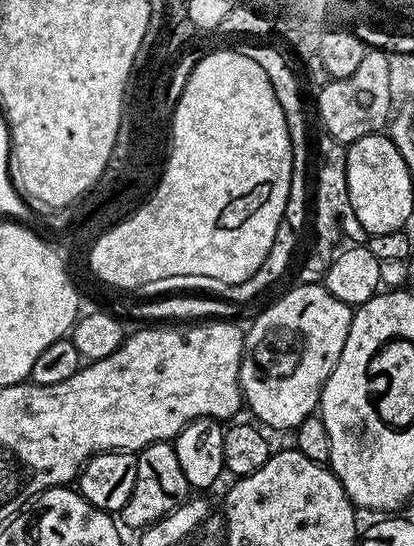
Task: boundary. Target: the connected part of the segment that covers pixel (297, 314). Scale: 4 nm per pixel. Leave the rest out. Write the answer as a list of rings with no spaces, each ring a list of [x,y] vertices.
[[[323,284],[296,285],[289,293],[282,294],[269,309],[262,310],[252,326],[247,326],[238,371],[240,395],[246,409],[257,417],[255,420],[261,426],[269,430],[295,431],[302,419],[317,412],[320,392],[324,389],[326,379],[330,379],[330,371],[334,371],[338,363],[338,355],[342,355],[342,347],[346,347],[353,312],[353,306],[342,303],[342,299],[334,299],[334,295],[330,295]]]

